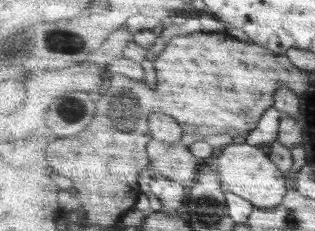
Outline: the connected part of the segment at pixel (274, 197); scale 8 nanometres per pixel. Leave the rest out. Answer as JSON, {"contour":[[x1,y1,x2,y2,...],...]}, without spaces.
{"contour":[[232,144,219,151,219,172,225,186,235,194,241,194,243,198,250,200,256,207,273,208,281,205,288,196,287,180,284,171,272,159,270,153,265,152,259,146,251,144]]}

